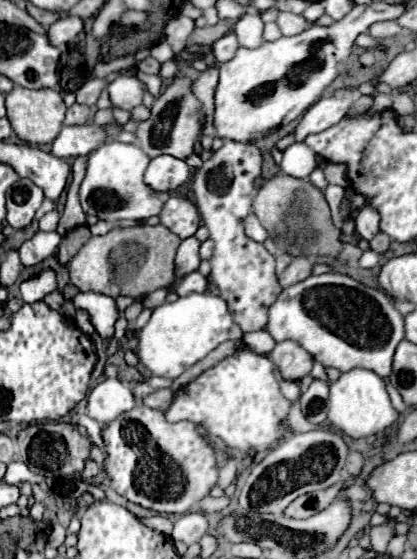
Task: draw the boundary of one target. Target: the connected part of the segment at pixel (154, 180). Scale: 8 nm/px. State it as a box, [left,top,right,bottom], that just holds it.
[145,154,191,192]

